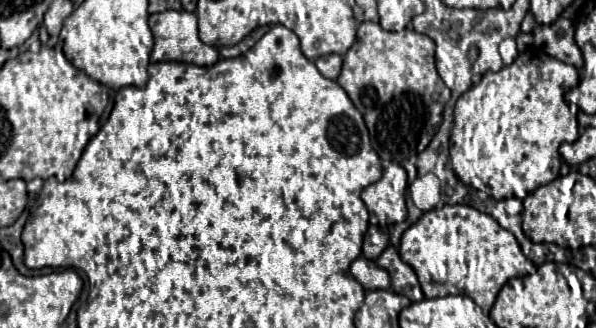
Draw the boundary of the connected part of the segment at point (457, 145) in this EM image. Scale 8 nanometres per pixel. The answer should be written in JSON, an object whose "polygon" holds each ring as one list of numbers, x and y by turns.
{"polygon":[[531,48,527,52,521,52,517,56,517,60,509,66,503,66,499,72,485,72,481,82,471,86,465,94,459,96,457,104,455,104,455,122,453,122,453,130,450,134,450,150,449,157,452,169,455,170,455,174,459,176,459,180,465,184,465,186,473,186,481,192,485,192,487,196,491,198,519,198,523,200,530,192,533,192,535,188,543,186,543,184,549,184,553,182,557,176,559,176,559,168,561,168,561,154,559,154,559,146,563,142,575,142,579,138,579,130,577,130,577,118,569,112,569,104,565,102,565,92,577,86,579,82,579,72,575,66,569,66,561,60,555,60,555,58,549,58,547,54,541,54,541,50,537,48]]}

